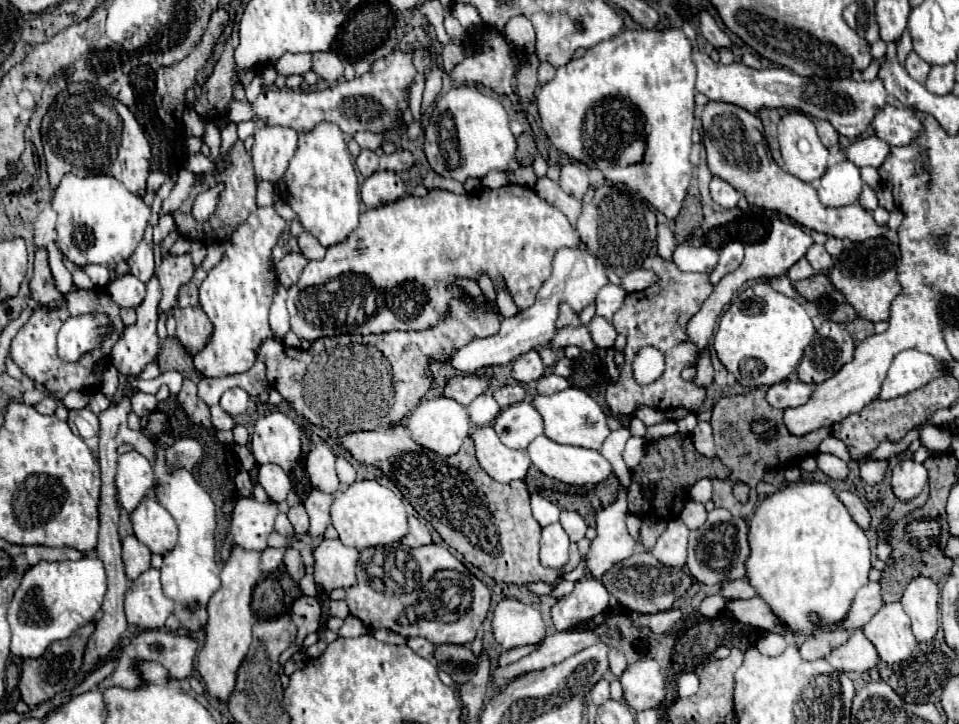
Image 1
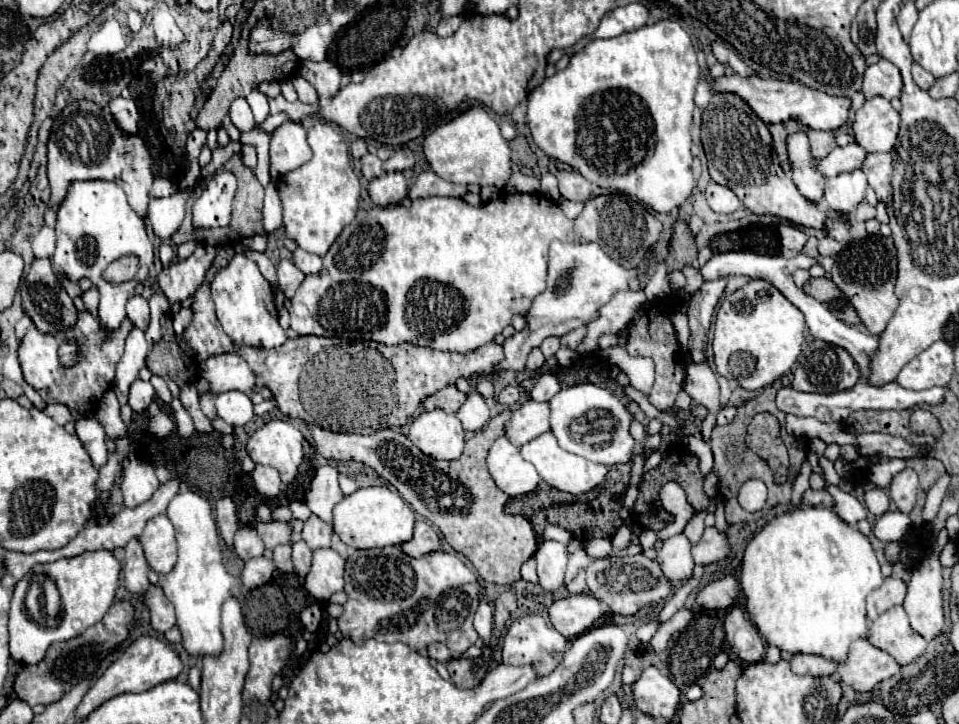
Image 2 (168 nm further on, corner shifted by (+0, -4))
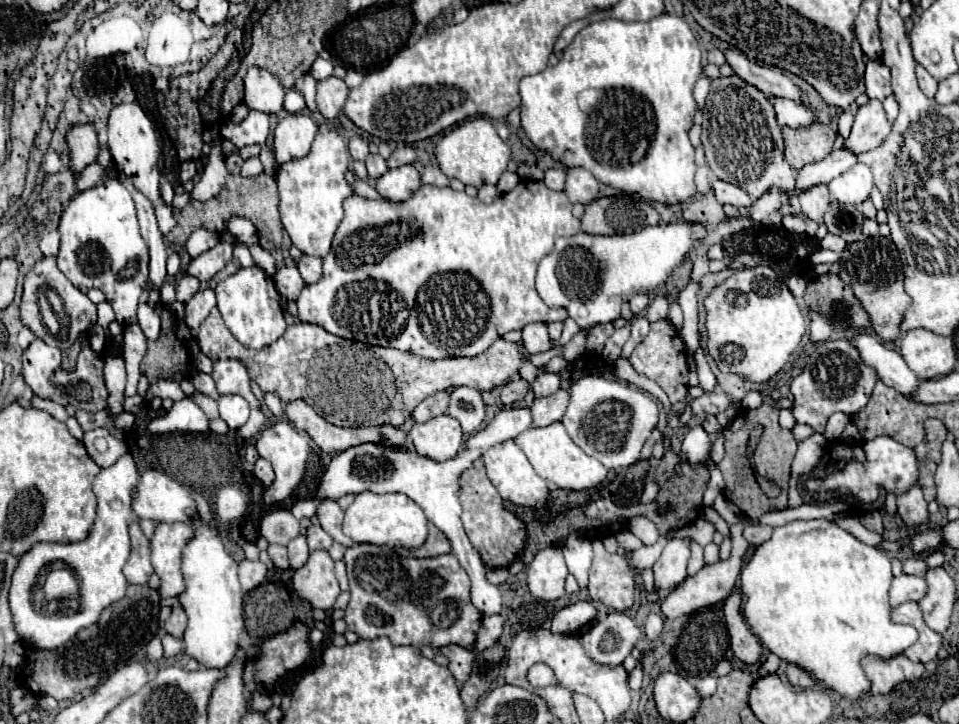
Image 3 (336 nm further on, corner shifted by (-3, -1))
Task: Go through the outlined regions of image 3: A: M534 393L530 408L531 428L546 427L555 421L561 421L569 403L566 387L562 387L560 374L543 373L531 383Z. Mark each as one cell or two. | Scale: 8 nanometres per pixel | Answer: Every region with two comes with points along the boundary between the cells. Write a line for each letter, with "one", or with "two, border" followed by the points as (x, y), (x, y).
A: two, border (561, 386), (547, 396), (535, 398)

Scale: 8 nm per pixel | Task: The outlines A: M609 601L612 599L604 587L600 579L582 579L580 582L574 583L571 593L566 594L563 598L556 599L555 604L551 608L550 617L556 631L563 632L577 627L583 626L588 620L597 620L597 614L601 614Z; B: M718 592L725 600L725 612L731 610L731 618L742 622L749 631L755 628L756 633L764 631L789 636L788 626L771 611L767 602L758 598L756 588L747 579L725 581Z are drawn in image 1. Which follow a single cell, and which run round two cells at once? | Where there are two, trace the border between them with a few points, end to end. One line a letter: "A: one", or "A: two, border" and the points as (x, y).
A: one
B: two, border (757, 597), (732, 599), (726, 603)

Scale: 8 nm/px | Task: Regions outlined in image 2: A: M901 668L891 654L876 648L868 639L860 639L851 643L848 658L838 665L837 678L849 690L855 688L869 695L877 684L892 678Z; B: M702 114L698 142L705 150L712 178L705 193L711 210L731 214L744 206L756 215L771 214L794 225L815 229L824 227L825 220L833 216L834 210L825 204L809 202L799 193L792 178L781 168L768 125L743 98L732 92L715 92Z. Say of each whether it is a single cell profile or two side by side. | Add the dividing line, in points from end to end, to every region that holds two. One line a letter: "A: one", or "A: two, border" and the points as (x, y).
A: one
B: two, border (711, 179), (726, 185), (743, 205)

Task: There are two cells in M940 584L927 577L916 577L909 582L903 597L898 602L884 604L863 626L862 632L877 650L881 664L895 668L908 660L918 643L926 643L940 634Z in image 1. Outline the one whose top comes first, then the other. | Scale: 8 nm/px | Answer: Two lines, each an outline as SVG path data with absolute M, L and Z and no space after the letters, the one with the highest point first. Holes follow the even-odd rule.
M916 577L909 582L900 599L910 618L911 629L918 643L926 643L940 634L940 584L927 577Z
M900 601L884 604L863 626L862 632L877 650L881 664L891 668L908 660L918 646L910 618Z

